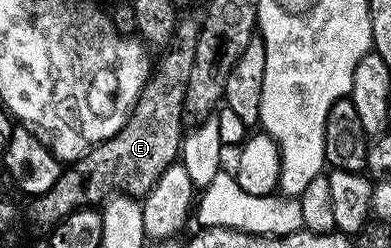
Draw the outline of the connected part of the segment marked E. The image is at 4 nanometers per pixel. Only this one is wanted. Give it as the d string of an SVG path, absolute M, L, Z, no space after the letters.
M182 16L177 23L177 32L171 44L164 50L161 62L156 62L155 68L149 74L149 82L143 87L139 99L133 108L133 114L127 119L124 127L114 137L107 139L102 145L94 147L87 156L80 161L72 162L62 172L58 181L50 190L41 196L34 196L29 201L29 217L44 231L52 230L60 225L63 218L77 209L97 207L106 197L114 191L125 193L129 197L144 199L156 181L167 171L169 165L178 160L181 152L183 128L181 129L181 117L186 116L185 111L185 84L191 79L191 67L197 50L197 36L201 33L198 18Z

